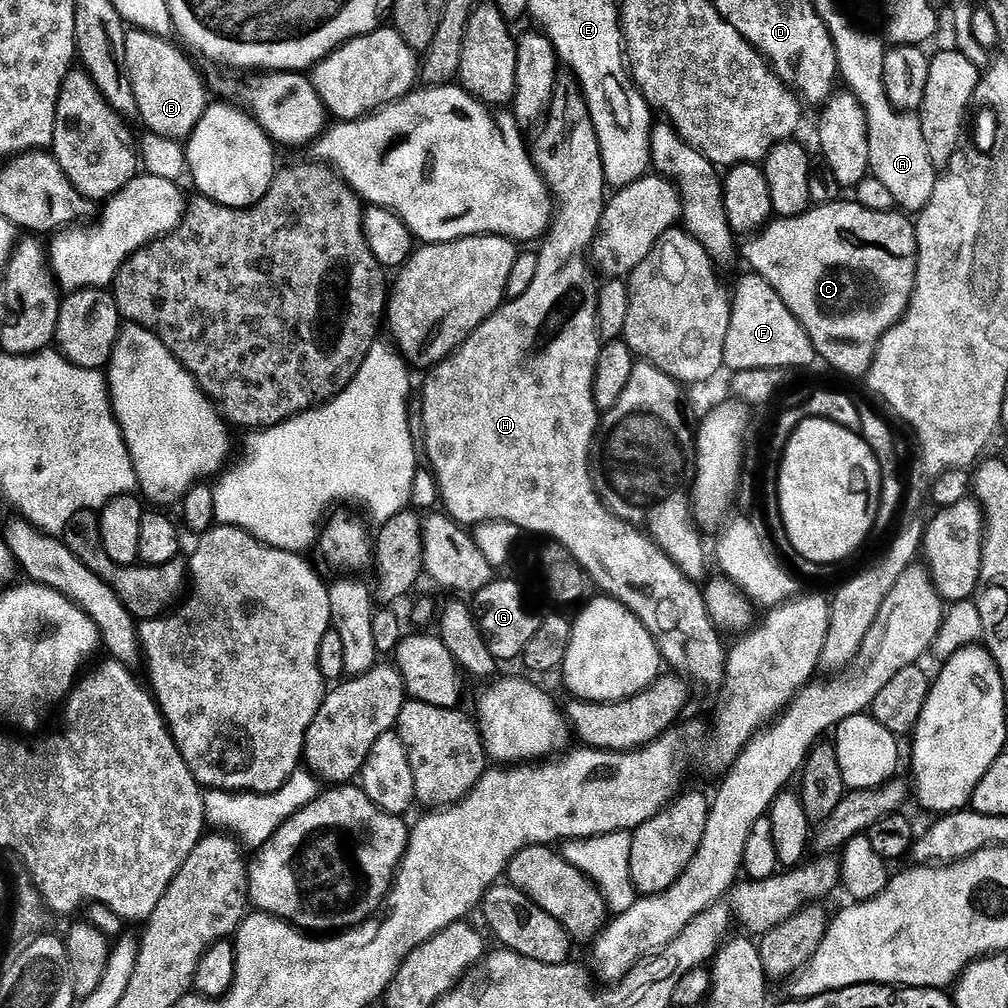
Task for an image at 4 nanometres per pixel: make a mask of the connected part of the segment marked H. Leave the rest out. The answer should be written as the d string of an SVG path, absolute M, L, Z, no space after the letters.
M560 74L557 78L556 88L553 91L553 102L552 109L549 110L547 119L544 120L542 127L539 129L540 137L536 140L536 148L531 149L530 155L533 160L536 161L536 169L540 171L540 175L544 177L544 180L548 184L548 191L552 193L552 199L554 201L554 215L552 217L552 226L548 229L546 233L546 239L543 241L544 249L539 249L538 252L538 272L534 277L534 282L531 283L528 292L522 294L521 297L518 297L516 300L509 299L507 302L500 305L500 309L496 311L492 316L489 316L488 319L483 320L482 323L478 325L476 329L471 332L469 336L464 340L463 344L457 347L456 351L452 353L451 356L447 356L445 360L436 365L435 368L431 369L427 373L428 376L424 380L424 389L419 389L418 392L418 400L420 396L420 420L424 423L424 440L422 436L422 452L428 455L428 463L427 467L430 469L433 476L436 478L436 484L439 488L439 503L442 505L442 508L445 508L447 515L451 517L451 519L455 520L457 524L461 526L477 526L484 523L490 523L492 520L501 520L502 522L510 522L513 523L514 526L518 526L525 533L528 532L537 532L540 536L549 536L547 539L549 541L555 542L560 545L560 547L565 548L568 553L572 555L572 557L578 562L578 566L582 566L582 570L586 570L586 574L590 574L590 578L592 579L593 585L601 593L607 594L612 597L613 600L617 600L622 606L626 606L636 617L639 618L640 621L646 626L646 630L651 634L651 636L656 639L656 645L660 648L660 655L663 657L665 661L668 660L673 664L674 667L677 668L675 671L677 673L683 674L685 677L693 676L696 680L701 680L702 683L705 684L708 688L720 688L723 689L726 684L726 648L725 645L720 645L720 639L722 639L721 633L718 631L715 624L712 623L712 619L708 617L708 608L704 604L704 593L701 591L699 587L693 581L689 580L687 576L684 575L683 570L675 564L673 560L669 556L667 556L659 546L657 546L654 541L652 541L651 536L648 535L647 532L635 528L633 524L627 524L624 520L619 520L616 517L615 511L610 510L609 505L605 503L605 501L601 498L599 494L596 492L596 483L592 481L592 446L596 442L596 433L600 427L600 421L602 419L601 413L598 411L595 398L594 398L594 390L592 387L595 382L595 370L598 366L598 358L599 352L602 347L602 341L600 338L600 334L597 331L599 326L599 292L600 289L598 287L598 281L596 282L595 278L592 277L593 269L590 267L590 253L593 251L594 245L596 243L597 235L600 231L601 224L604 223L604 210L606 207L606 195L604 196L604 190L606 191L606 183L604 177L604 168L603 168L603 160L602 154L600 153L599 148L599 136L596 133L594 122L591 121L591 112L587 108L587 102L584 100L584 91L580 89L579 83L575 76L571 74Z

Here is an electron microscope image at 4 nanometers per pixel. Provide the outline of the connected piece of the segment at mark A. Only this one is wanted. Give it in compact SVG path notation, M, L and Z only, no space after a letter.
M876 34L868 40L858 38L856 42L849 42L847 36L840 36L836 46L840 76L843 83L844 80L848 83L845 84L847 91L855 96L866 114L871 175L882 182L890 194L894 194L897 205L905 213L919 214L927 208L934 196L938 170L930 158L930 150L926 150L926 138L922 134L919 115L899 112L890 102L884 81L886 47L885 41L881 40Z

